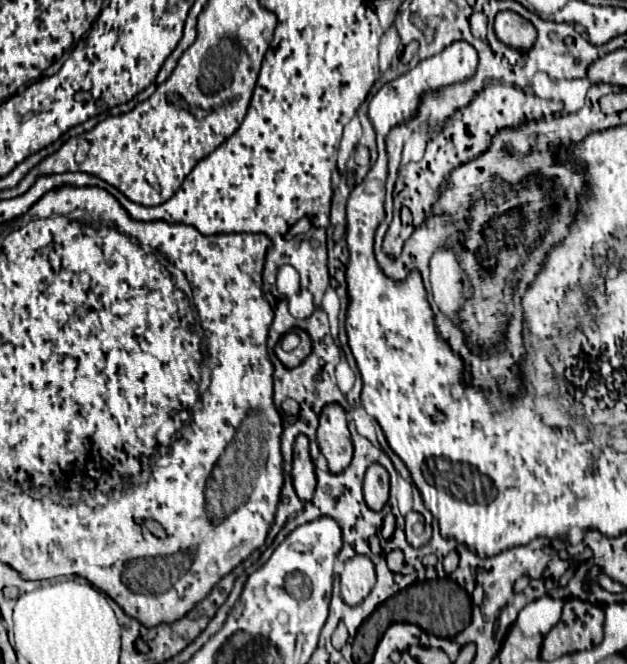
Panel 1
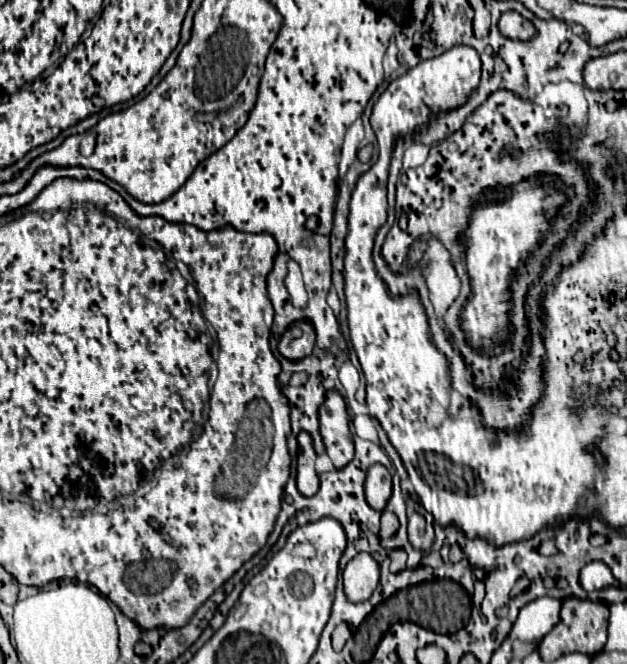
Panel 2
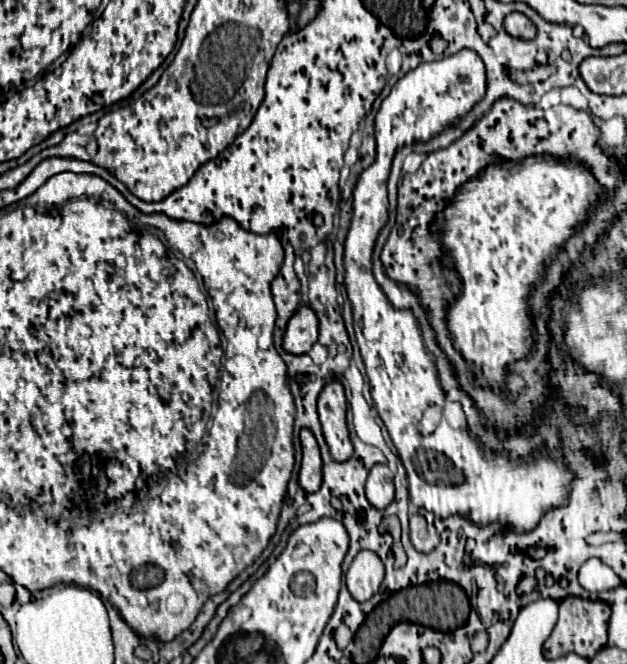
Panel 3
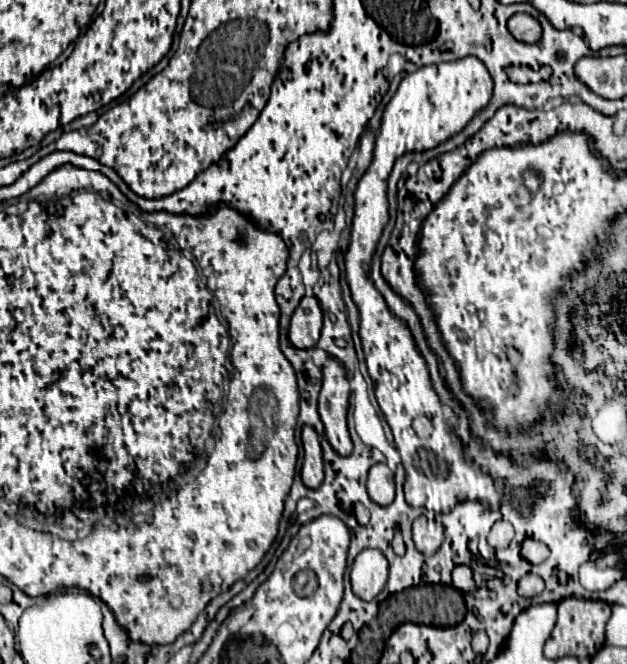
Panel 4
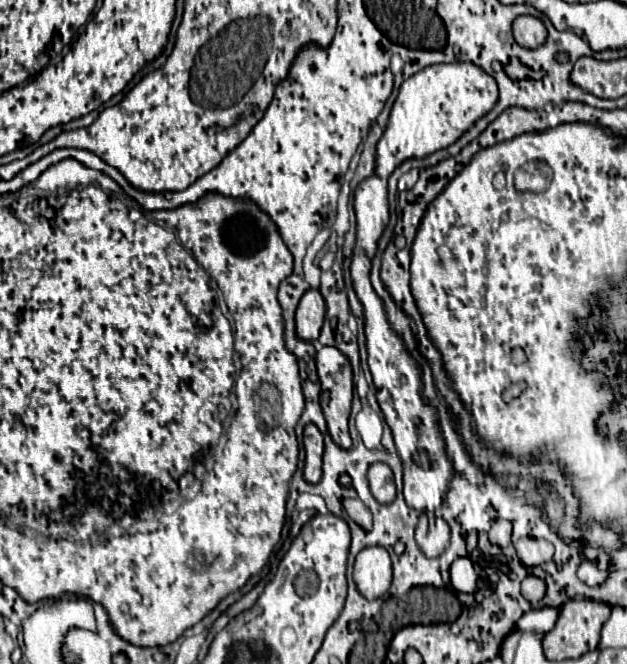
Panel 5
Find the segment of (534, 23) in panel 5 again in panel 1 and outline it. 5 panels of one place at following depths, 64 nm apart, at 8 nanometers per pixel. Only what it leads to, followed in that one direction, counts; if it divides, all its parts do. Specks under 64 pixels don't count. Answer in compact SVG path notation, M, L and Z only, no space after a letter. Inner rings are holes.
M500 12L494 20L494 30L512 48L530 48L536 40L536 28L516 12Z

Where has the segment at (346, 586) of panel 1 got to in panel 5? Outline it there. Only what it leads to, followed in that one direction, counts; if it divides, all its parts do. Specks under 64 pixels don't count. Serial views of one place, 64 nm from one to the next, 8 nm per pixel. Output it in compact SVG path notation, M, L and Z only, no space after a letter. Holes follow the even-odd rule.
M364 548L354 562L354 582L368 600L384 596L392 584L392 560L386 548Z

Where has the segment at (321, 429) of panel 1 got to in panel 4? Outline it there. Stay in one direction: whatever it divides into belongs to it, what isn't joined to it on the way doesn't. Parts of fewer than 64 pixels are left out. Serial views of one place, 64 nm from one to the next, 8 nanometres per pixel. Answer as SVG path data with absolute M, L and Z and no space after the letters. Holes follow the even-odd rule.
M328 356L322 366L322 390L318 398L318 412L326 428L326 436L332 448L340 456L352 452L352 440L346 428L350 398L350 380L346 376L344 364L334 356Z

